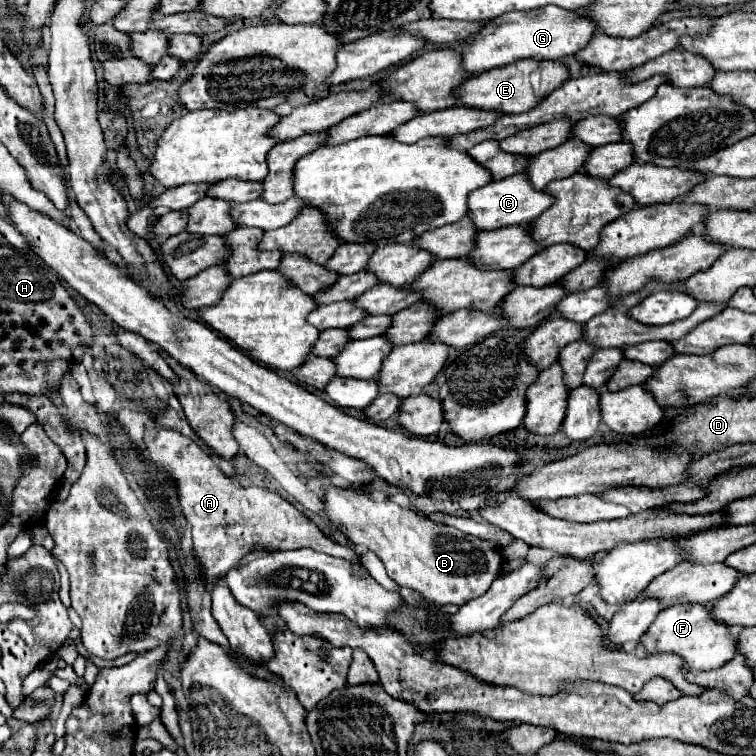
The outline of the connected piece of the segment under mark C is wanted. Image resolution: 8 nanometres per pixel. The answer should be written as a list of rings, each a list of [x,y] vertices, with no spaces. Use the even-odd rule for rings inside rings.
[[[514,174],[512,178],[504,178],[504,182],[488,182],[486,186],[470,192],[466,216],[472,220],[476,230],[496,230],[496,228],[504,228],[504,226],[526,226],[534,218],[538,218],[550,204],[552,204],[552,196],[544,194],[542,190],[534,190],[532,184],[528,182],[528,178],[524,178],[524,174]]]

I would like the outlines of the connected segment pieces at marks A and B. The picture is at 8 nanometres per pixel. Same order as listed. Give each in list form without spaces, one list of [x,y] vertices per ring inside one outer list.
[[[146,428],[144,430],[144,444],[150,452],[150,460],[166,472],[166,476],[176,484],[180,508],[192,528],[194,538],[194,556],[198,558],[202,566],[202,574],[206,582],[216,582],[216,578],[224,578],[226,572],[240,562],[242,556],[246,556],[254,548],[268,548],[268,550],[296,550],[296,548],[312,548],[316,552],[326,552],[330,556],[340,556],[344,560],[356,562],[358,556],[350,546],[342,546],[332,542],[328,536],[324,536],[316,524],[312,524],[300,510],[296,510],[288,500],[278,496],[276,492],[264,490],[264,488],[242,488],[238,482],[228,478],[212,460],[210,454],[206,454],[192,438],[186,438],[184,434],[168,428]]]
[[[318,476],[318,480],[326,486],[324,510],[328,520],[334,522],[352,544],[372,550],[398,586],[418,590],[426,602],[436,606],[462,606],[468,600],[486,594],[490,584],[502,574],[504,558],[492,542],[422,518],[400,508],[392,500],[374,502],[362,490],[334,488],[330,486],[328,476]]]

